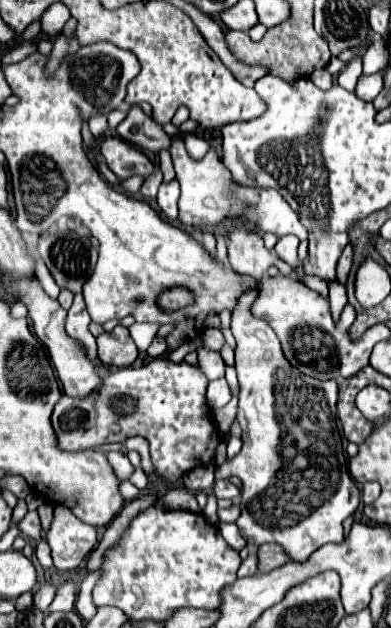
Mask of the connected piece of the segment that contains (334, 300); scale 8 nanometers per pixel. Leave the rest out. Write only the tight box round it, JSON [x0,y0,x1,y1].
[328,280,348,318]

